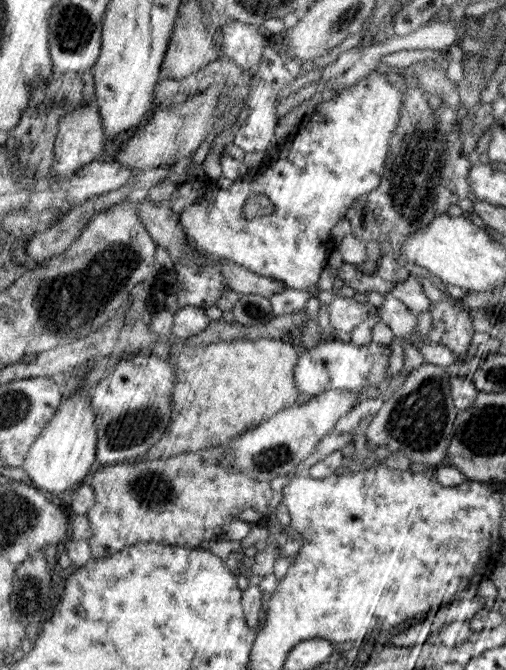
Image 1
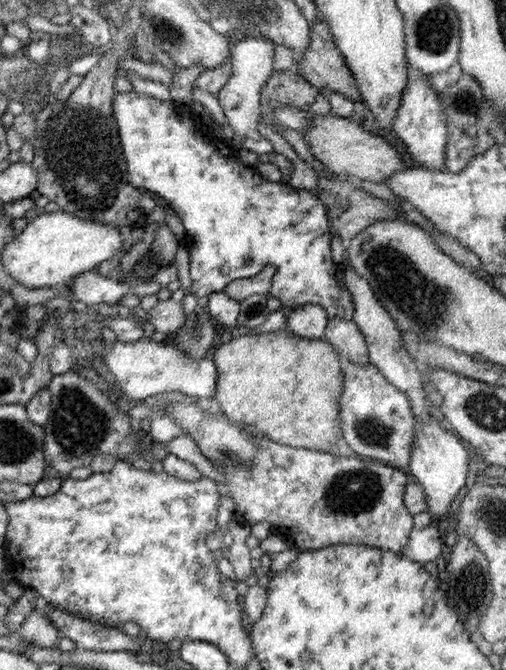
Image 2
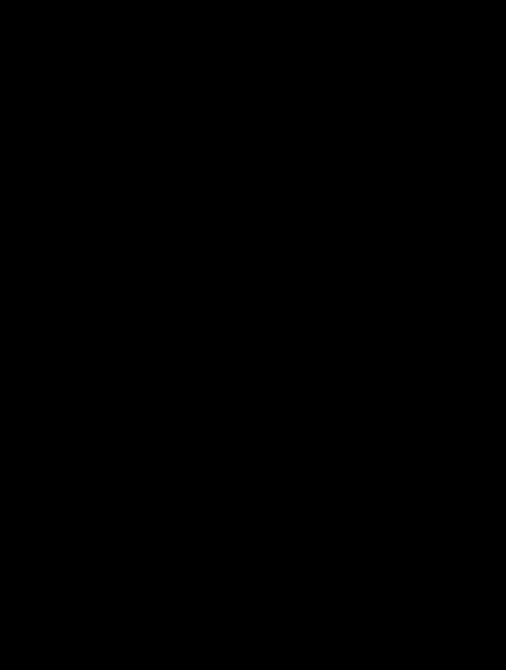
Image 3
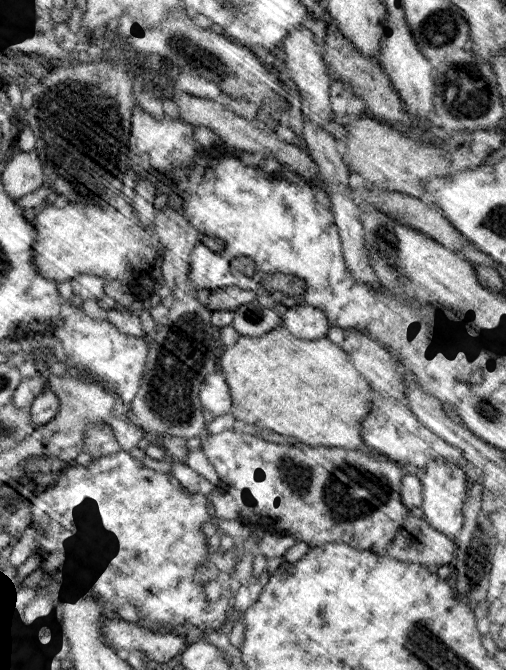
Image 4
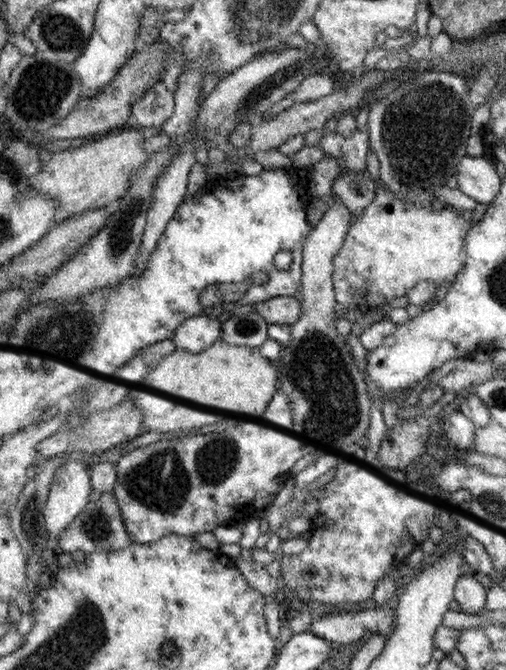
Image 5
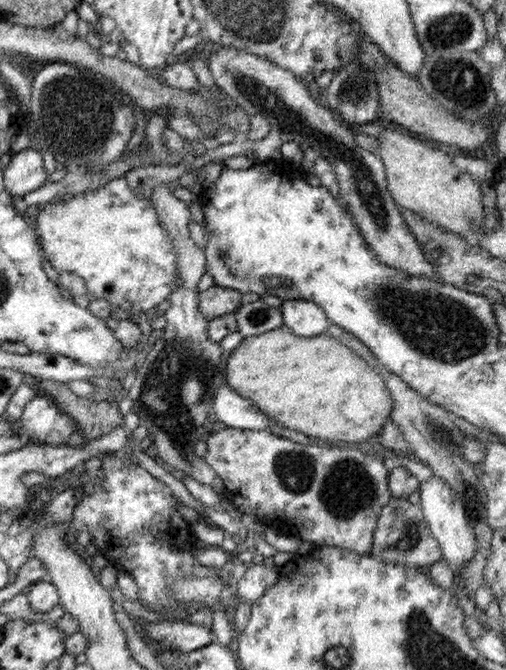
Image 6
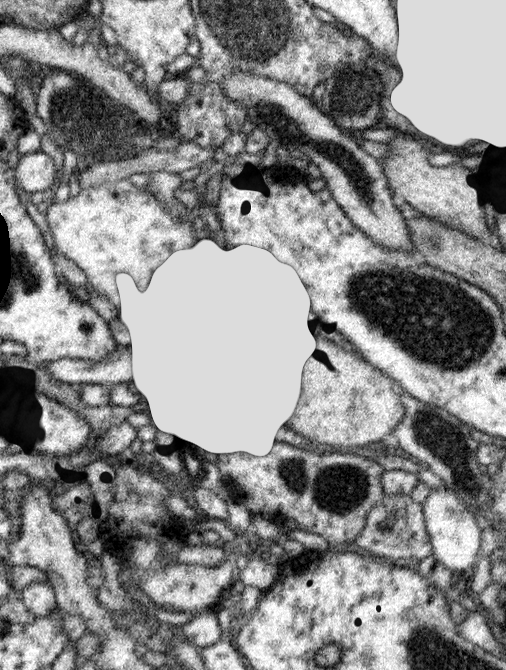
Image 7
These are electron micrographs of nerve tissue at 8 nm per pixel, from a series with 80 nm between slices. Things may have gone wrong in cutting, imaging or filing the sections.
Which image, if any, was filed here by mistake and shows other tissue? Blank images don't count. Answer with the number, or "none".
none

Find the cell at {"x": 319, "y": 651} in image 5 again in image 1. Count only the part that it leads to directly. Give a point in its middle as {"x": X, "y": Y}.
{"x": 309, "y": 653}

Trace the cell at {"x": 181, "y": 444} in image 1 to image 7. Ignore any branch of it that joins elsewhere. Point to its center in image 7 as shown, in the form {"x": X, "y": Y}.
{"x": 325, "y": 396}

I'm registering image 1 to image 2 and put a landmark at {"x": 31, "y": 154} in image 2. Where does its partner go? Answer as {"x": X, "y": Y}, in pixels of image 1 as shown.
{"x": 472, "y": 150}

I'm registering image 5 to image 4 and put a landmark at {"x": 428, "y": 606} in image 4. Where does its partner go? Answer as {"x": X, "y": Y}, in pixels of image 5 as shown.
{"x": 81, "y": 594}

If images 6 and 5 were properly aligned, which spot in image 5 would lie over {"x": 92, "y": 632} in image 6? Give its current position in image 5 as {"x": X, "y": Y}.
{"x": 421, "y": 624}

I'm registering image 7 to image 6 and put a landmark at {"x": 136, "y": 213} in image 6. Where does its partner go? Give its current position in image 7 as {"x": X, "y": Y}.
{"x": 142, "y": 213}

